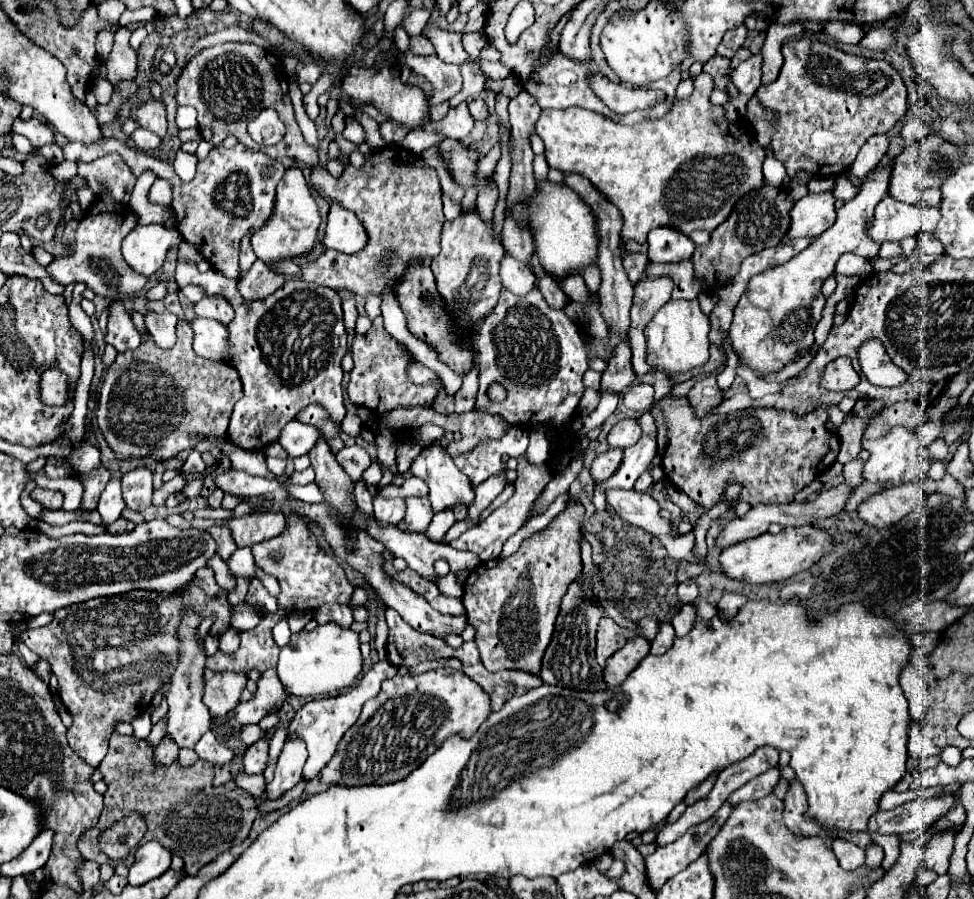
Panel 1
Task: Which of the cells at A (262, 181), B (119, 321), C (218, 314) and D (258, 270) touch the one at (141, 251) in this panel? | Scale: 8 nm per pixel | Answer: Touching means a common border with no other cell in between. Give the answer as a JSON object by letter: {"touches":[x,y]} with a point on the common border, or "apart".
{"A":{"touches":[179,233]},"B":"apart","C":"apart","D":"apart"}

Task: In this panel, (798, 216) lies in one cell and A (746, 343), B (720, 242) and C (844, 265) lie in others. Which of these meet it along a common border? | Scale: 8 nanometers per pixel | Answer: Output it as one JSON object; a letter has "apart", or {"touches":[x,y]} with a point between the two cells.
{"A":{"touches":[829,226]},"B":{"touches":[790,222]},"C":"apart"}

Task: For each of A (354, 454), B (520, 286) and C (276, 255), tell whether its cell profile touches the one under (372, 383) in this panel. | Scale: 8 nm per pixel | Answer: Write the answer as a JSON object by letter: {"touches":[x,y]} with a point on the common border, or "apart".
{"A":"apart","B":"apart","C":"apart"}

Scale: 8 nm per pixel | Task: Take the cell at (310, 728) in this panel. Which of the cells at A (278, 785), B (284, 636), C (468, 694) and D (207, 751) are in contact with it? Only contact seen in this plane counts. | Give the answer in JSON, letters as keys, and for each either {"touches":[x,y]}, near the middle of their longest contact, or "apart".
{"A":{"touches":[306,750]},"B":"apart","C":{"touches":[355,721]},"D":"apart"}

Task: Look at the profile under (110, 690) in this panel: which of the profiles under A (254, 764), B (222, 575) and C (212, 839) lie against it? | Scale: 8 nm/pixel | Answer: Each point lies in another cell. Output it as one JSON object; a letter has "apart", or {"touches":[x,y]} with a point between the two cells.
{"A":"apart","B":{"touches":[215,579]},"C":{"touches":[107,750]}}

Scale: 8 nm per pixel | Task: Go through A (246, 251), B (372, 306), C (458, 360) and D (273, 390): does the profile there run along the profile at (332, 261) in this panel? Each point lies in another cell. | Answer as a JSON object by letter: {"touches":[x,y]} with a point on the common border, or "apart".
{"A":"apart","B":{"touches":[372,293]},"C":{"touches":[406,267]},"D":{"touches":[316,283]}}

